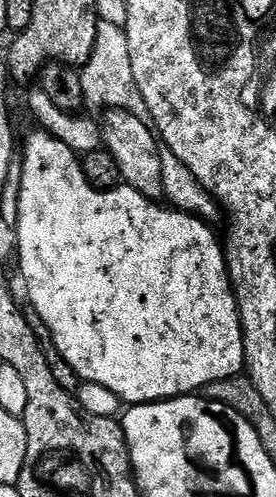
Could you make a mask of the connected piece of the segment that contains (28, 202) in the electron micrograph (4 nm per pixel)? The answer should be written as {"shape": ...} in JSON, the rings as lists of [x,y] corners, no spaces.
{"shape":[[[35,128],[28,136],[27,147],[24,150],[22,147],[21,157],[24,162],[24,175],[21,177],[20,218],[17,227],[19,270],[23,273],[24,284],[27,285],[30,309],[39,313],[45,324],[49,324],[53,340],[57,344],[57,352],[61,352],[61,356],[69,360],[73,372],[77,372],[83,382],[101,384],[104,388],[109,388],[109,392],[117,392],[120,403],[142,404],[191,396],[202,391],[203,387],[211,382],[238,378],[244,373],[247,357],[243,329],[235,289],[231,287],[231,278],[227,274],[225,246],[220,235],[218,238],[208,223],[194,214],[184,214],[183,211],[168,208],[158,201],[148,200],[144,194],[126,184],[114,188],[92,186],[80,155],[42,128]]]}

